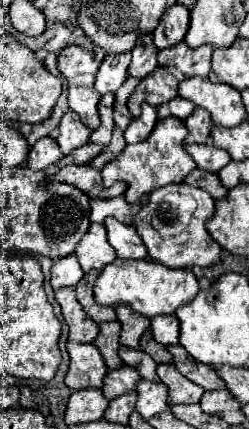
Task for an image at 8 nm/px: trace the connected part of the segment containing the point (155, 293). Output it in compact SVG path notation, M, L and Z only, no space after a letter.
M117 257L99 273L93 291L95 291L95 301L99 305L115 307L123 303L129 305L133 311L151 319L157 315L175 313L181 305L193 301L199 291L199 283L189 269L169 269L151 259L127 261Z

